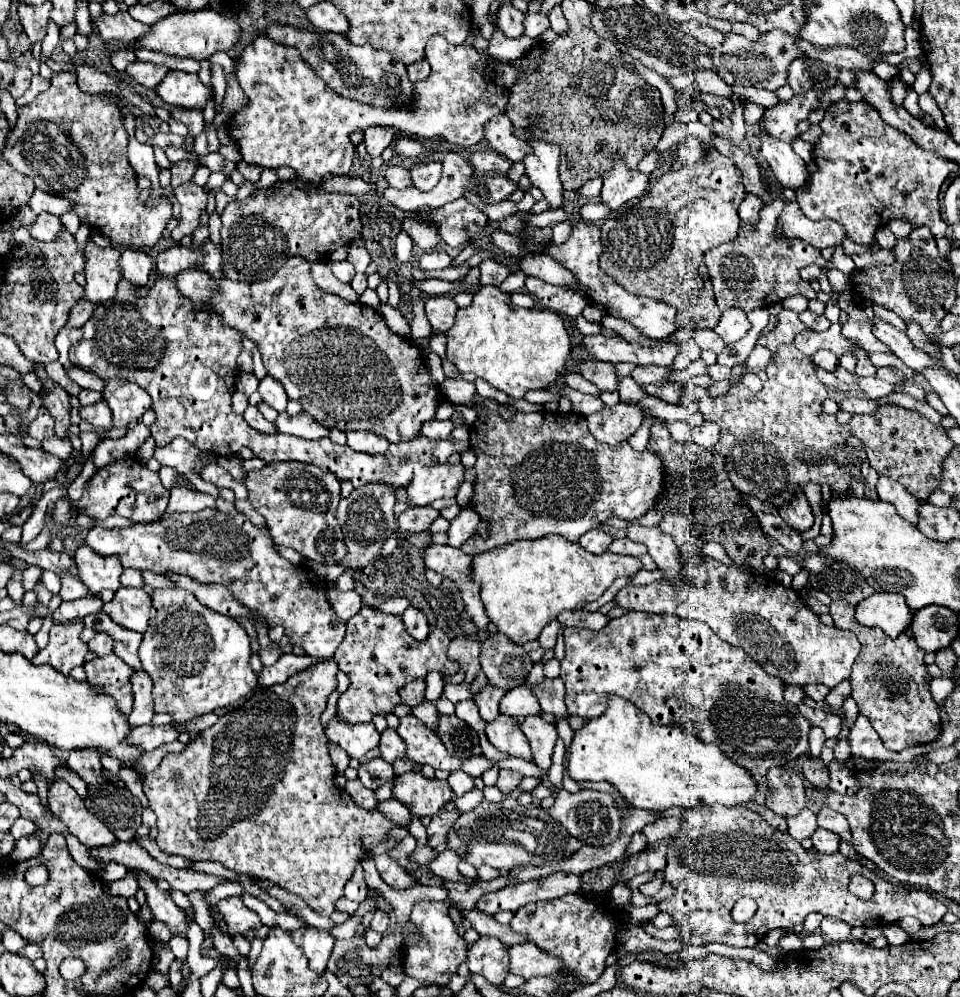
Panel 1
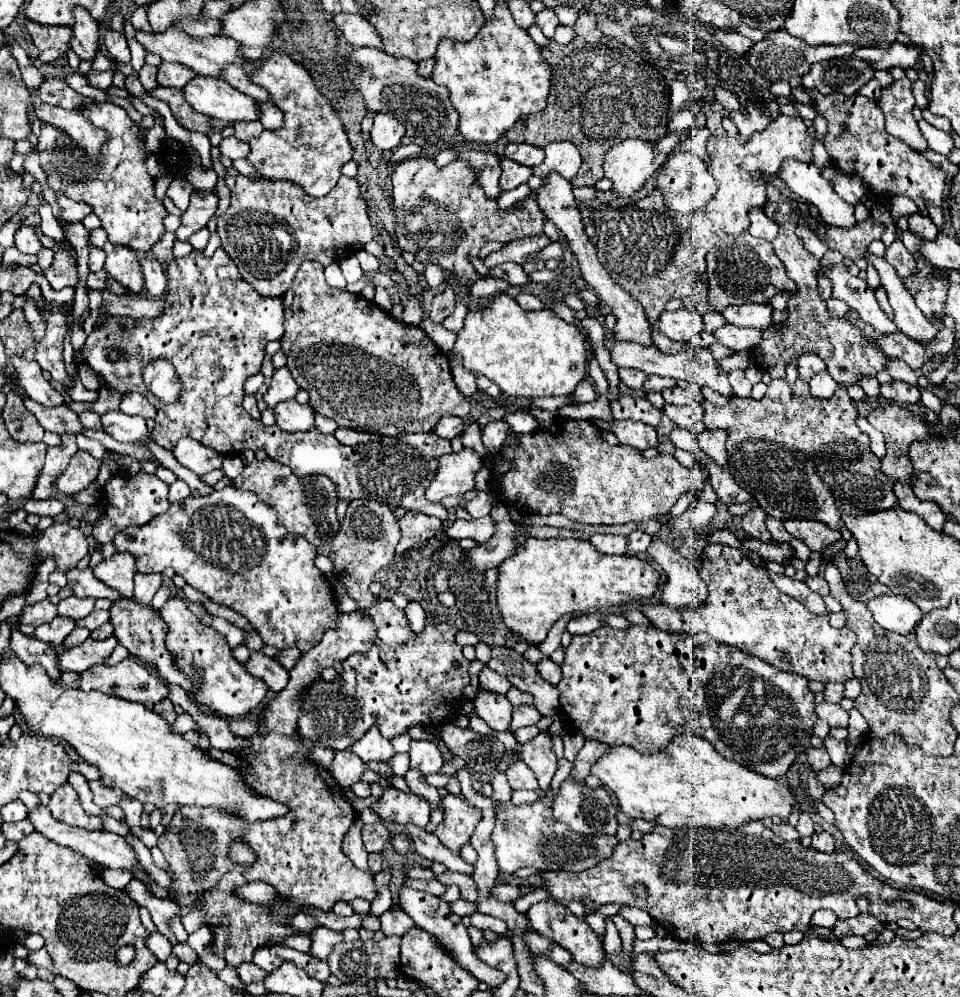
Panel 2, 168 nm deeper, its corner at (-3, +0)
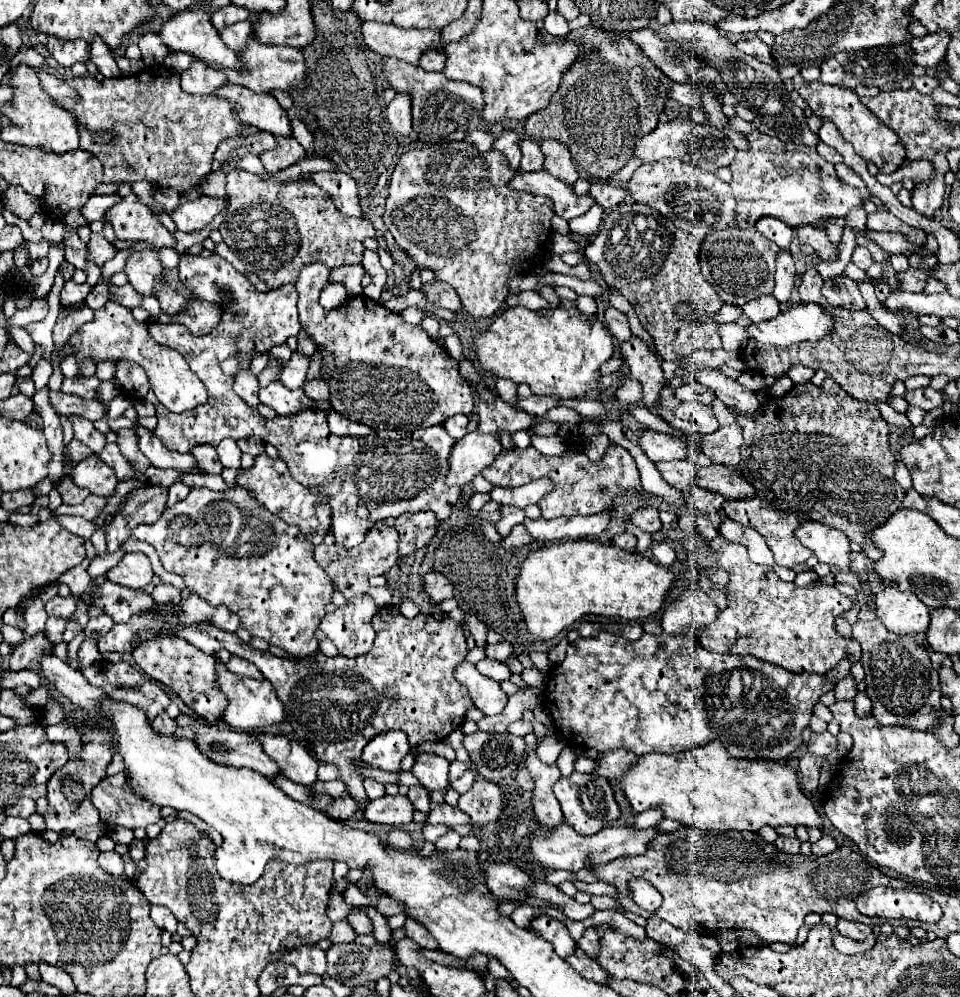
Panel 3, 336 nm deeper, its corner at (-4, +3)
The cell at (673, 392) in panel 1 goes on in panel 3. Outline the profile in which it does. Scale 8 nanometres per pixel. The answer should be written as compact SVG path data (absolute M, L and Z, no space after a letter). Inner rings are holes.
M685 383L680 388L676 388L676 396L680 398L680 404L682 402L702 402L707 406L712 406L714 399L716 398L714 393L701 385Z

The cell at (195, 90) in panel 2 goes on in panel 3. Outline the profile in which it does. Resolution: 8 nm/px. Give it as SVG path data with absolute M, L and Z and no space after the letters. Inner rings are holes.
M224 84L224 88L220 88L216 96L226 98L230 104L234 104L240 120L246 126L254 126L274 136L292 138L288 112L276 102L272 94L258 94L240 84Z

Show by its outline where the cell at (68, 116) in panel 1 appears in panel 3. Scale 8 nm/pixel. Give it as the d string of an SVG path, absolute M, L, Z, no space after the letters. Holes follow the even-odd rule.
M122 184L118 194L122 196L122 202L112 206L106 216L106 222L114 226L116 238L128 240L128 242L144 240L158 250L176 246L174 236L158 222L158 218L150 212L150 208L144 206L132 194L130 184Z

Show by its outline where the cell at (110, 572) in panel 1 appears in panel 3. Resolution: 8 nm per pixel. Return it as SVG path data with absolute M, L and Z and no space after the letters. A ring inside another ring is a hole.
M142 552L126 554L122 558L122 562L108 572L110 582L126 586L126 588L134 588L134 590L140 590L146 584L150 584L152 576L154 576L154 572L152 572L150 560Z

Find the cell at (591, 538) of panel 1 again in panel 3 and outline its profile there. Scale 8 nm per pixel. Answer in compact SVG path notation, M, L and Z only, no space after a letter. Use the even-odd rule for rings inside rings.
M624 532L624 534L620 534L620 536L614 536L612 544L618 546L618 548L622 548L622 550L634 550L634 548L636 548L636 536Z

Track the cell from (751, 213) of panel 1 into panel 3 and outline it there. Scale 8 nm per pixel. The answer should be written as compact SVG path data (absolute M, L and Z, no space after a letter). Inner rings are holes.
M760 218L756 222L756 228L760 234L764 234L772 242L776 242L780 248L788 248L792 242L792 236L794 236L794 230L776 218Z

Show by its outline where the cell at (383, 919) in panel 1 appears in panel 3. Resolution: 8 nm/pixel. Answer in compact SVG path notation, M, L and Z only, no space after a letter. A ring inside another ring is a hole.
M406 920L404 930L406 930L406 936L412 938L418 946L430 948L430 950L436 950L436 948L438 948L438 944L436 944L436 940L432 938L432 934L430 934L422 924L416 924L416 920Z

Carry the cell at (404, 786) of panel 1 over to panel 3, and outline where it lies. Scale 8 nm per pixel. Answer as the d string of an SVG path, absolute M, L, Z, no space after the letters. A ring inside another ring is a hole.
M398 794L398 796L382 796L378 800L370 800L362 816L368 822L404 828L412 822L412 812L414 812L412 802L406 796Z

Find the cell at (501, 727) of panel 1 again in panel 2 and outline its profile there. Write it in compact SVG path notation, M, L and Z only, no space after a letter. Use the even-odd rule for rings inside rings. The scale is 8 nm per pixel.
M483 691L475 697L477 715L493 729L493 731L509 731L513 705L503 695L483 695Z

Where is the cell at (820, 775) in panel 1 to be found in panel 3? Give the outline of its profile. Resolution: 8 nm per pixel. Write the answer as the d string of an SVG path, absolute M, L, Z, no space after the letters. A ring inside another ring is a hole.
M822 732L822 734L812 734L812 736L810 736L808 750L810 750L814 756L826 758L830 752L836 750L836 746L838 746L836 736L832 736L830 732Z

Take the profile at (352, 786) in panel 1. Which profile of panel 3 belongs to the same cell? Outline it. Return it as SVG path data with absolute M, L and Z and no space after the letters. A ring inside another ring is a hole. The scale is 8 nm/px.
M366 778L366 780L364 780L364 788L366 788L366 794L368 794L370 800L372 800L372 798L380 798L382 794L386 794L386 792L384 792L384 784L376 782L374 778Z

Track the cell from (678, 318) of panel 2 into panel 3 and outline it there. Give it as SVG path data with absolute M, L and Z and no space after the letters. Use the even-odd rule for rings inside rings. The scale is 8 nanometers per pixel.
M724 304L720 316L716 316L716 322L718 322L718 324L722 324L722 322L736 322L742 314L744 314L742 308L738 308L738 306L734 306L734 304Z

